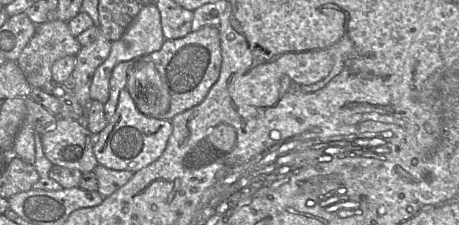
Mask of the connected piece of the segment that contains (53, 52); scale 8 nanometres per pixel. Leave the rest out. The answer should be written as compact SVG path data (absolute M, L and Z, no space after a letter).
M47 21L37 25L34 36L22 50L16 62L32 87L42 87L53 80L52 65L60 58L76 56L81 48L77 37L70 32L68 22Z

